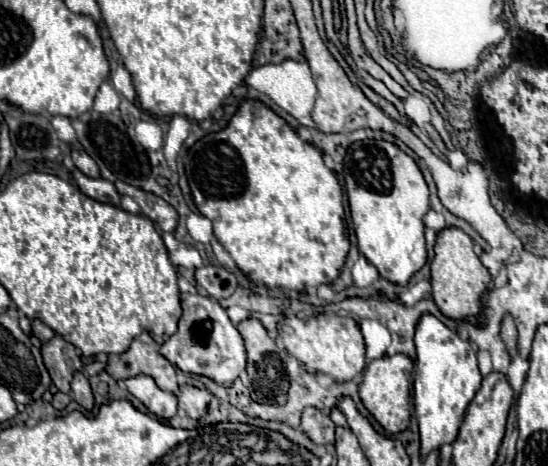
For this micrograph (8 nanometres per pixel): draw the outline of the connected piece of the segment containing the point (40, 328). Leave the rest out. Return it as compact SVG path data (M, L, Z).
M38 318L30 320L30 324L32 324L32 332L34 332L34 336L38 336L40 342L48 342L48 340L54 336L54 332L52 332L44 322L40 322Z

